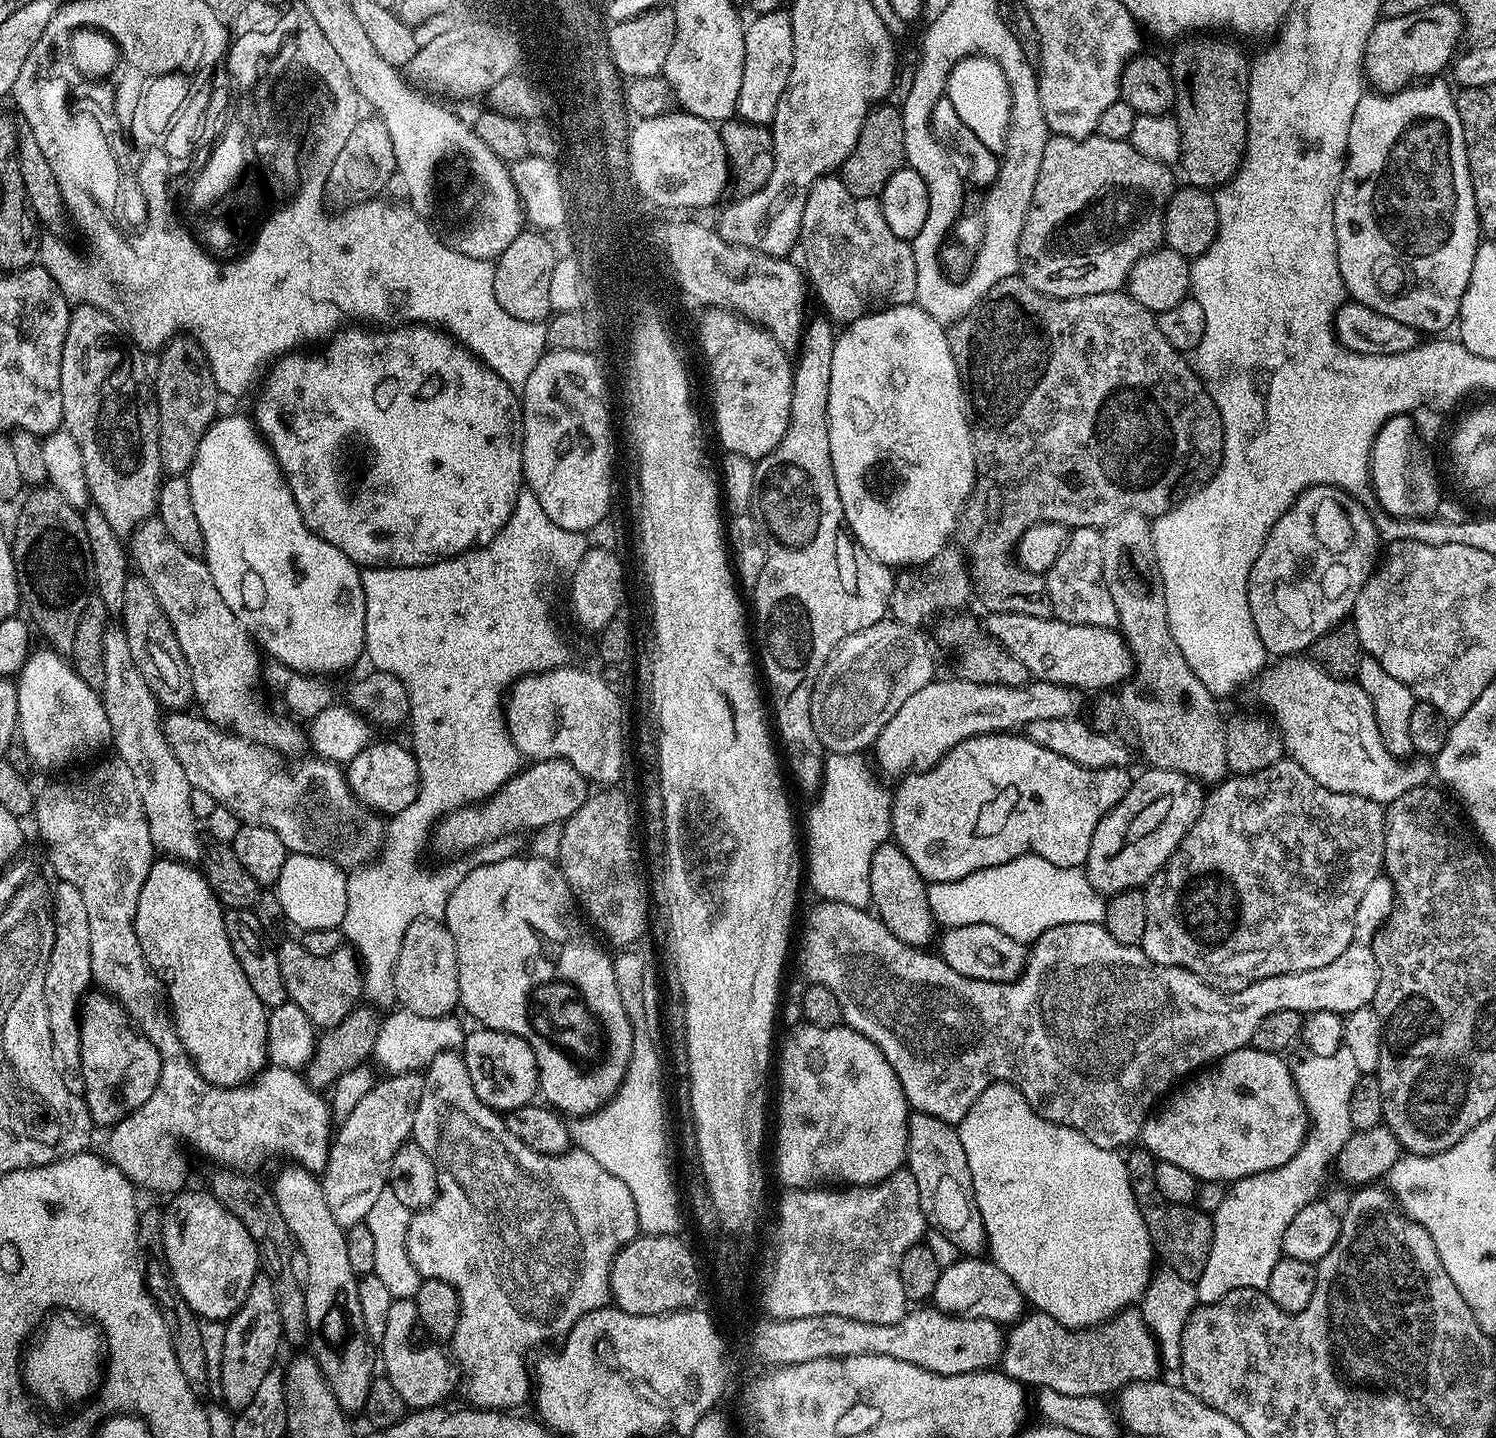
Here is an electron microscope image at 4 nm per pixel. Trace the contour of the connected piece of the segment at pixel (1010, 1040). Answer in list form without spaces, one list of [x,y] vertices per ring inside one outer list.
[[[1384,874],[1376,876],[1374,882],[1370,882],[1370,886],[1366,886],[1366,894],[1362,894],[1362,898],[1358,902],[1358,910],[1354,914],[1354,938],[1350,942],[1350,946],[1346,946],[1346,950],[1342,950],[1342,954],[1338,954],[1338,958],[1334,958],[1334,962],[1326,962],[1326,966],[1318,966],[1318,970],[1262,978],[1258,982],[1246,986],[1241,992],[1219,992],[1217,988],[1209,986],[1206,981],[1199,980],[1190,970],[1165,964],[1153,964],[1143,947],[1114,942],[1114,938],[1110,938],[1110,934],[1105,930],[1103,924],[1091,924],[1090,922],[1070,922],[1066,926],[1054,926],[1050,930],[1046,930],[1046,934],[1033,940],[1028,948],[1028,961],[1024,964],[1023,974],[1018,979],[1011,980],[1009,984],[995,984],[985,980],[966,978],[962,974],[958,974],[958,970],[950,970],[950,966],[946,966],[946,962],[940,955],[932,953],[931,956],[931,951],[912,948],[906,942],[894,938],[894,934],[890,934],[890,930],[881,922],[879,916],[871,911],[848,906],[845,902],[830,900],[818,903],[819,905],[809,914],[808,921],[804,924],[804,937],[800,940],[800,968],[804,971],[805,981],[808,984],[826,986],[830,990],[830,994],[834,994],[834,998],[838,998],[840,1014],[845,1025],[853,1028],[858,1034],[870,1038],[870,1042],[874,1042],[874,1046],[878,1046],[878,1050],[882,1050],[882,1054],[886,1054],[886,1062],[890,1062],[890,1066],[894,1066],[894,1074],[898,1074],[898,1082],[902,1082],[902,1090],[908,1099],[909,1109],[925,1112],[934,1118],[942,1118],[942,1122],[956,1126],[968,1113],[970,1106],[974,1106],[974,1102],[980,1097],[982,1090],[986,1090],[989,1084],[1001,1082],[1014,1084],[1019,1087],[1026,1102],[1030,1102],[1032,1109],[1042,1118],[1055,1124],[1065,1124],[1071,1128],[1077,1128],[1083,1136],[1090,1138],[1090,1142],[1094,1142],[1094,1146],[1124,1150],[1140,1140],[1140,1132],[1144,1128],[1144,1121],[1150,1115],[1150,1109],[1173,1085],[1191,1077],[1197,1070],[1221,1060],[1226,1054],[1239,1048],[1249,1047],[1255,1032],[1262,1026],[1263,1020],[1268,1015],[1280,1010],[1296,1010],[1303,1014],[1330,1010],[1347,1014],[1359,1008],[1369,1007],[1372,999],[1376,996],[1376,988],[1380,985],[1380,967],[1377,966],[1374,958],[1372,940],[1388,921],[1393,903],[1394,885],[1392,881]]]

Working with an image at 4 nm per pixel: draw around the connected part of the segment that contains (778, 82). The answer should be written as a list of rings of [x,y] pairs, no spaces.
[[[784,10],[756,16],[753,21],[753,24],[749,23],[744,29],[744,69],[742,70],[742,90],[738,92],[736,116],[746,123],[768,126],[771,125],[774,114],[778,110],[778,102],[784,99],[784,94],[788,90],[788,83],[790,82],[790,70],[794,66],[794,30],[792,29],[792,17],[787,11]]]

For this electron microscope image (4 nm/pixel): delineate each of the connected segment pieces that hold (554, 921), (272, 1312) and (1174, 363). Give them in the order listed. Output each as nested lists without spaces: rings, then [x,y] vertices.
[[[517,854],[498,862],[469,867],[464,873],[462,882],[454,886],[454,894],[450,894],[446,902],[442,923],[454,938],[458,958],[458,990],[462,1008],[465,1008],[483,1027],[518,1034],[536,1051],[536,1069],[540,1071],[538,1092],[541,1097],[545,1096],[543,1099],[555,1111],[568,1118],[579,1118],[591,1116],[599,1108],[604,1107],[619,1090],[620,1083],[624,1081],[632,1057],[632,1023],[626,1014],[626,1006],[622,1006],[622,998],[618,994],[618,982],[612,965],[613,957],[604,953],[605,945],[597,939],[593,929],[586,923],[585,917],[578,911],[576,898],[572,895],[570,886],[560,873],[559,867],[551,859],[531,854]]]
[[[257,1274],[250,1286],[244,1305],[227,1321],[225,1350],[222,1354],[220,1374],[220,1392],[233,1410],[241,1410],[251,1401],[262,1378],[277,1363],[276,1351],[282,1348],[280,1315],[278,1302],[274,1298],[274,1286],[270,1278]]]
[[[1015,275],[995,284],[962,319],[947,329],[947,334],[952,357],[958,366],[960,382],[964,385],[966,400],[970,405],[972,445],[976,455],[976,484],[960,514],[958,544],[971,571],[975,595],[978,600],[980,596],[981,602],[989,608],[987,610],[989,613],[1009,612],[1026,614],[1034,618],[1052,616],[1047,579],[1039,572],[1023,568],[1014,555],[1016,543],[1020,541],[1022,534],[1026,534],[1030,526],[1034,526],[1040,520],[1069,526],[1077,522],[1086,522],[1087,527],[1103,530],[1127,512],[1137,512],[1155,518],[1175,508],[1193,490],[1207,484],[1220,468],[1224,457],[1224,423],[1214,398],[1209,394],[1195,367],[1189,361],[1187,364],[1184,361],[1187,359],[1182,353],[1174,346],[1170,346],[1170,342],[1166,342],[1157,313],[1142,306],[1129,296],[1127,291],[1058,298],[1034,290],[1030,282]]]

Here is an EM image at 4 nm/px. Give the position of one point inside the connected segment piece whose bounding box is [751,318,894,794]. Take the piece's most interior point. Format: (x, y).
(818, 587)

